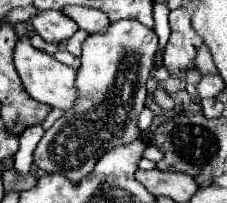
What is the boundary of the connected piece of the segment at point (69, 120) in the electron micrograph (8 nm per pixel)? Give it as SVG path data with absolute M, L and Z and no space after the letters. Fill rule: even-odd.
M122 19L110 23L106 33L90 35L82 45L82 65L76 77L78 101L44 133L34 151L34 165L46 173L80 181L106 151L134 141L140 135L138 113L144 107L146 79L156 49L158 35L138 21Z

